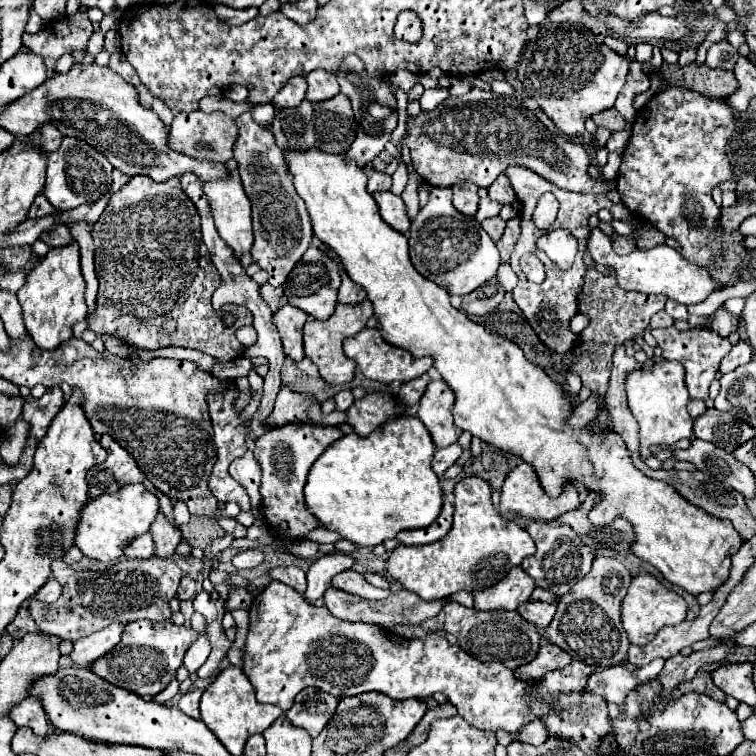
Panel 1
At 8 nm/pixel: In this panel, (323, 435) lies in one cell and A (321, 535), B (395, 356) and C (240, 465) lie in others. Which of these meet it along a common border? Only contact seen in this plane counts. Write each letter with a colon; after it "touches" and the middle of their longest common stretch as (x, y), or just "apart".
A: touches (312, 531)
B: apart
C: touches (260, 479)

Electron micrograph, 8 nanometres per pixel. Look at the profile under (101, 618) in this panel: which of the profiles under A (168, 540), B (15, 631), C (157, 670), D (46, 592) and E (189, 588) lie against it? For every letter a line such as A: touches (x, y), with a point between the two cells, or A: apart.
A: touches (162, 556)
B: touches (32, 618)
C: touches (147, 619)
D: touches (59, 596)
E: touches (178, 585)

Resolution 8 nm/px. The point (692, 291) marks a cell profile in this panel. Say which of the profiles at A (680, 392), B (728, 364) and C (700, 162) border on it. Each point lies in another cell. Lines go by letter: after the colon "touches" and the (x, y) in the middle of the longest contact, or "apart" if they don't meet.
A: apart
B: apart
C: touches (703, 265)

